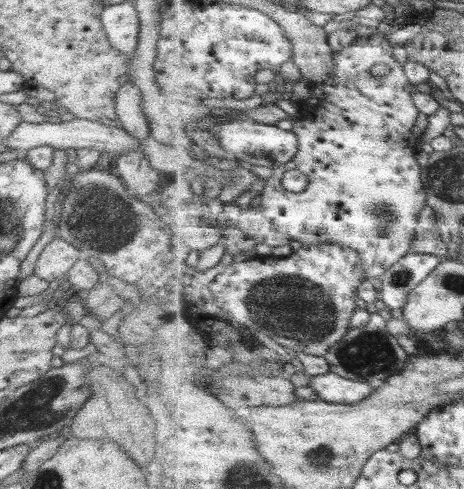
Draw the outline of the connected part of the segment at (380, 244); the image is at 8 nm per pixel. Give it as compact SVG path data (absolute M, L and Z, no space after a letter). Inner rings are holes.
M374 34L372 36L361 36L353 45L349 45L347 49L343 51L337 51L334 53L335 58L335 73L329 81L333 81L335 85L335 91L331 93L333 97L321 97L319 101L319 113L309 113L303 117L294 120L291 131L297 133L299 137L299 151L297 156L293 158L292 162L289 162L281 167L274 168L274 173L269 178L269 187L267 191L262 192L262 205L265 210L265 215L273 220L274 225L289 234L294 242L300 241L302 245L319 246L323 244L339 244L340 246L355 248L355 250L361 252L361 258L363 258L363 268L367 272L368 279L374 277L383 277L387 271L391 269L396 263L399 263L401 259L405 258L407 254L413 251L415 240L418 238L419 227L419 215L421 211L427 207L427 193L425 193L426 185L422 177L423 167L417 161L417 151L403 151L407 149L409 145L413 145L413 127L419 119L419 113L422 111L417 107L414 101L413 91L414 85L409 81L409 77L405 74L403 64L399 63L395 59L395 47L393 43L389 41L389 34ZM291 169L299 169L307 177L309 177L309 185L307 189L302 192L295 193L288 191L283 187L283 175Z

